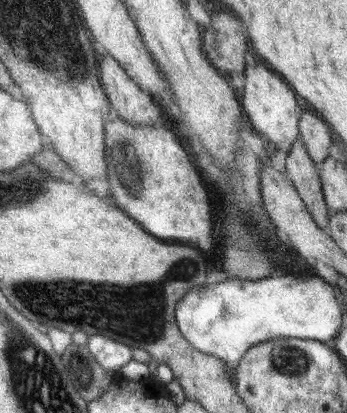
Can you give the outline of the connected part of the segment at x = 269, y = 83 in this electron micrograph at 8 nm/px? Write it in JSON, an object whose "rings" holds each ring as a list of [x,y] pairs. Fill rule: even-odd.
{"rings":[[[246,65],[242,91],[244,91],[242,111],[246,113],[246,121],[250,123],[252,131],[258,135],[264,135],[282,153],[288,153],[294,145],[296,133],[300,133],[300,129],[296,129],[296,121],[300,121],[298,113],[302,111],[298,107],[292,87],[280,75],[274,75],[272,71],[268,71],[262,65]]]}

